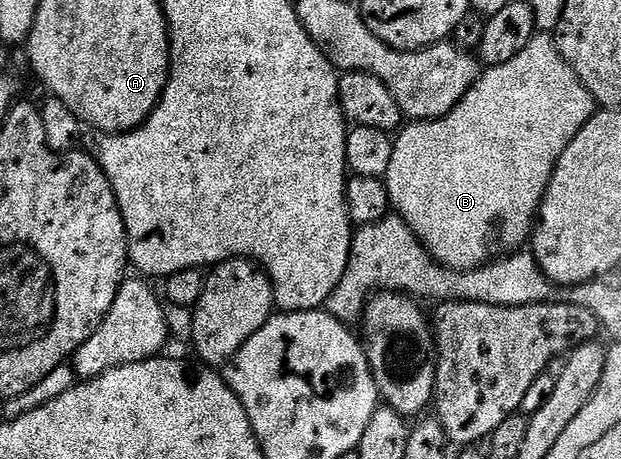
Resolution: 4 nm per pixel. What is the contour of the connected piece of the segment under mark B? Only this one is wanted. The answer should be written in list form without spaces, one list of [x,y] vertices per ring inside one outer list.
[[[534,34],[521,50],[510,61],[502,65],[486,67],[478,75],[471,87],[465,91],[457,105],[446,116],[438,120],[423,120],[410,123],[396,133],[390,150],[390,162],[384,174],[385,192],[389,195],[392,211],[400,217],[402,223],[413,231],[413,237],[422,249],[436,263],[450,270],[464,270],[479,268],[482,264],[490,263],[502,253],[509,254],[516,251],[524,242],[530,239],[533,225],[537,218],[537,209],[541,207],[541,200],[549,185],[549,179],[557,160],[567,150],[567,146],[579,134],[579,130],[593,116],[595,101],[593,95],[581,84],[581,79],[570,70],[568,62],[557,53],[554,37],[549,34]]]

